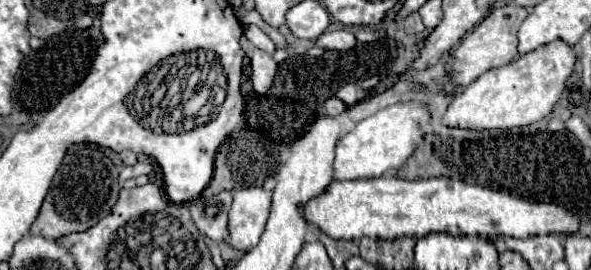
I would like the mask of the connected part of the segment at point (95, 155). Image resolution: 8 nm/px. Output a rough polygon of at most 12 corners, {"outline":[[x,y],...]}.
{"outline":[[73,146],[33,234],[87,232],[111,214],[119,170],[99,146]]}

